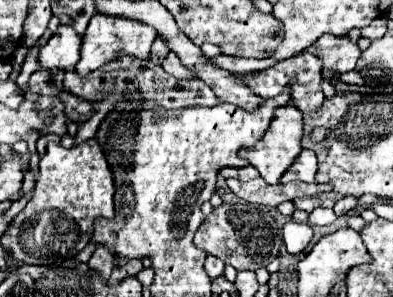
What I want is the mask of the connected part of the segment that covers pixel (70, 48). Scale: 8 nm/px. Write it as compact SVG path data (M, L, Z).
M60 26L58 32L42 46L38 62L42 68L60 68L70 70L80 60L80 36L66 26Z

